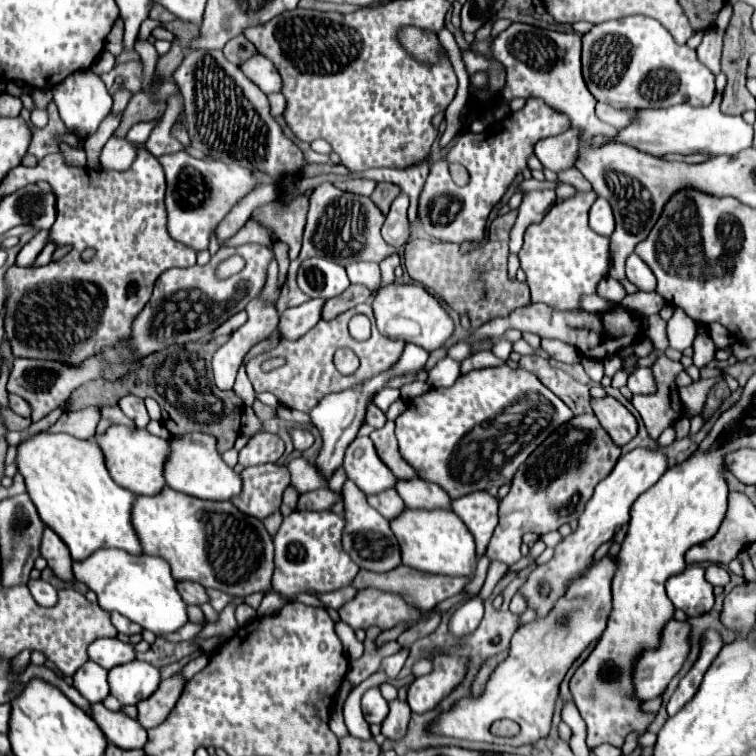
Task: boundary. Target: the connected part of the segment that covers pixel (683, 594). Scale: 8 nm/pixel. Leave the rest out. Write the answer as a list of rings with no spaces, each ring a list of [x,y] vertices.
[[[698,565],[686,567],[684,573],[666,581],[666,593],[676,609],[682,609],[688,617],[704,615],[714,605],[712,585],[704,579],[704,569]]]

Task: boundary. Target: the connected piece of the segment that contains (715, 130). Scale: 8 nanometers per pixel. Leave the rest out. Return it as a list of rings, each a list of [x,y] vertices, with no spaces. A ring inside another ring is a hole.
[[[718,99],[708,107],[692,107],[688,103],[672,105],[666,109],[638,109],[632,121],[618,129],[614,137],[596,135],[590,139],[592,147],[602,147],[606,143],[624,143],[642,153],[664,157],[668,153],[692,155],[692,153],[714,153],[714,155],[734,155],[752,145],[754,129],[738,115],[724,115],[718,107]]]

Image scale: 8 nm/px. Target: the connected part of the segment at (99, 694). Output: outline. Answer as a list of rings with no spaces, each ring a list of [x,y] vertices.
[[[88,661],[88,665],[82,665],[76,671],[74,687],[90,703],[100,703],[100,701],[104,701],[104,697],[110,695],[110,687],[108,687],[108,677],[106,675],[108,675],[106,669],[102,669],[94,661]]]

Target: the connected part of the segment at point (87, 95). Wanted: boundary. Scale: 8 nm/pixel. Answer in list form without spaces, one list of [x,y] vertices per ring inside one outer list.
[[[90,69],[76,71],[70,77],[66,77],[60,85],[56,85],[52,89],[52,95],[54,95],[54,103],[60,111],[60,117],[66,123],[66,127],[76,129],[76,133],[82,139],[90,137],[98,129],[98,125],[104,121],[104,117],[110,113],[110,107],[112,107],[112,97],[110,97],[104,81]]]

